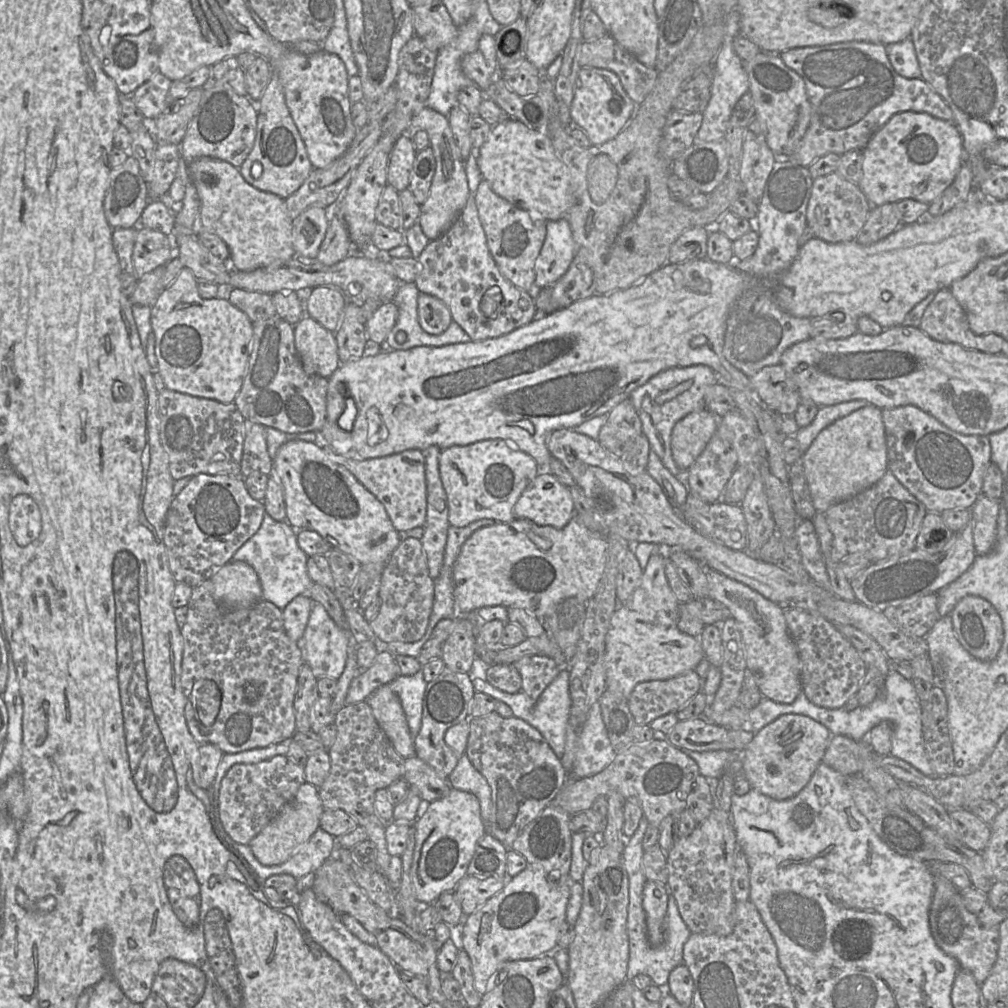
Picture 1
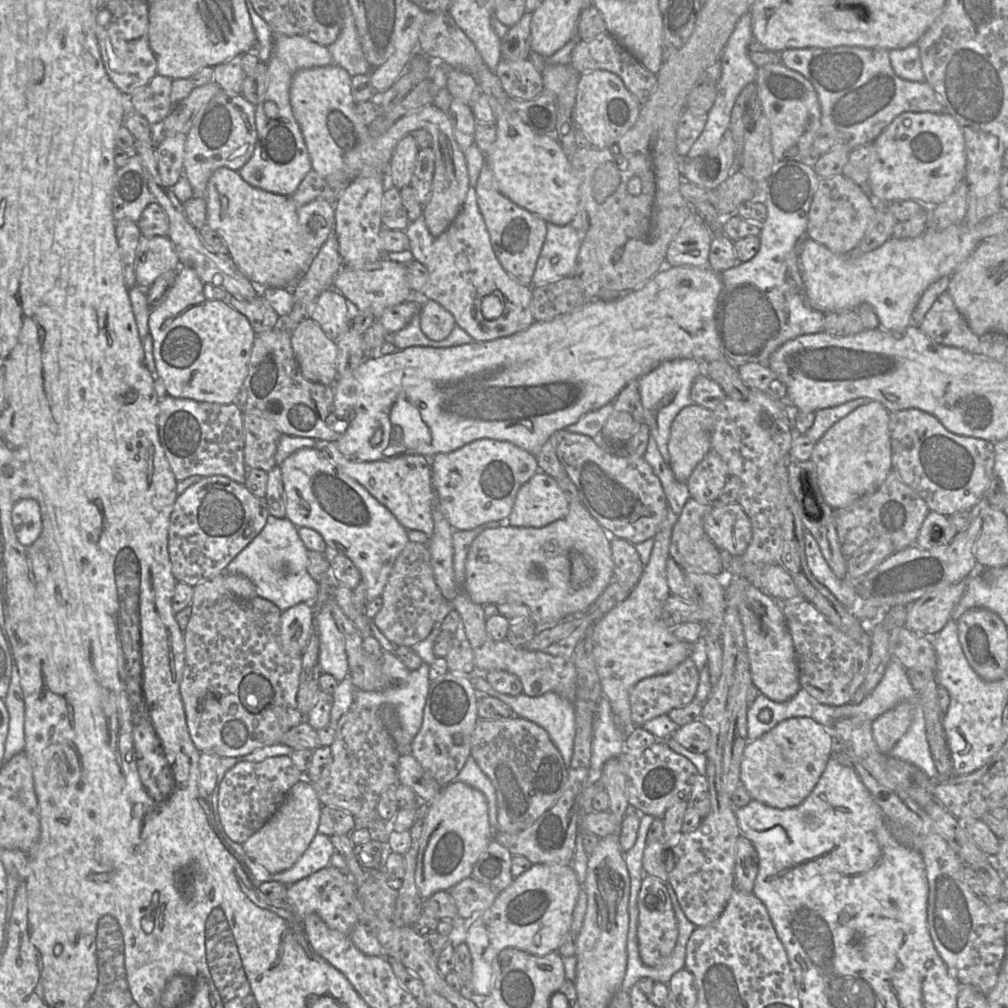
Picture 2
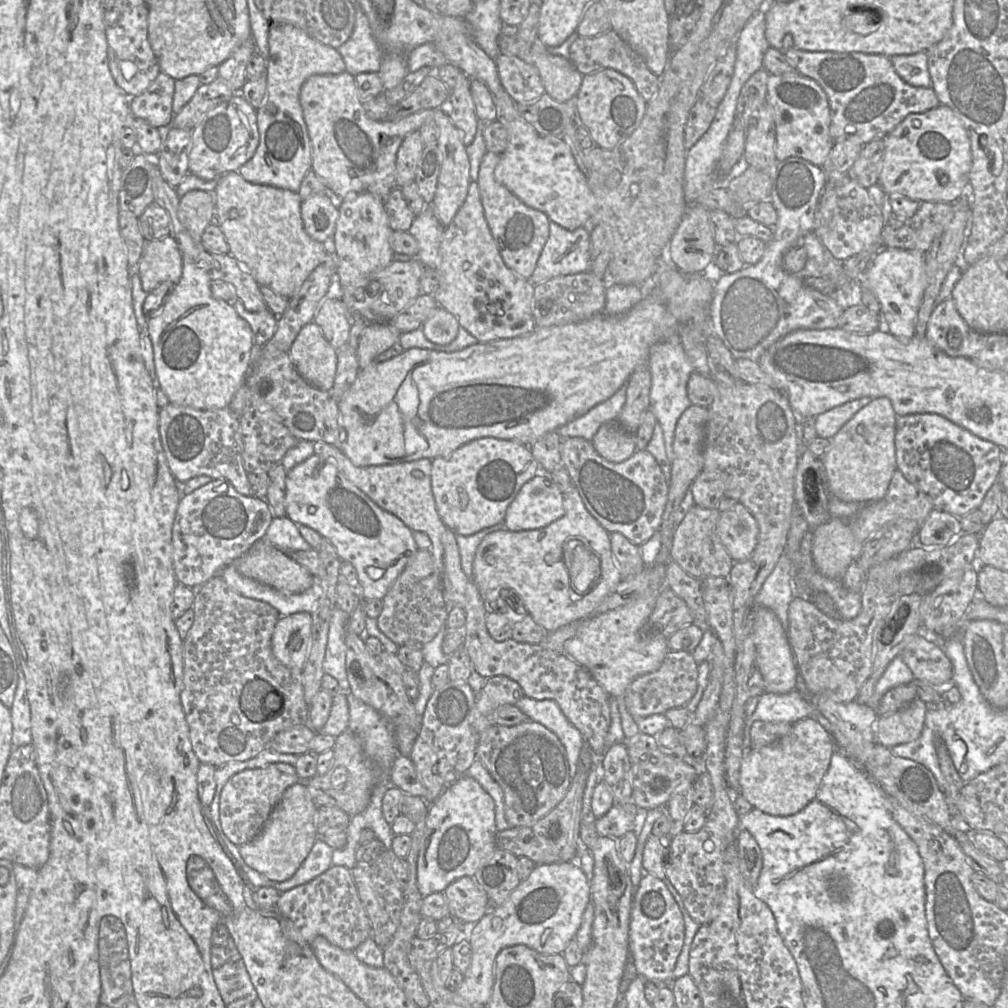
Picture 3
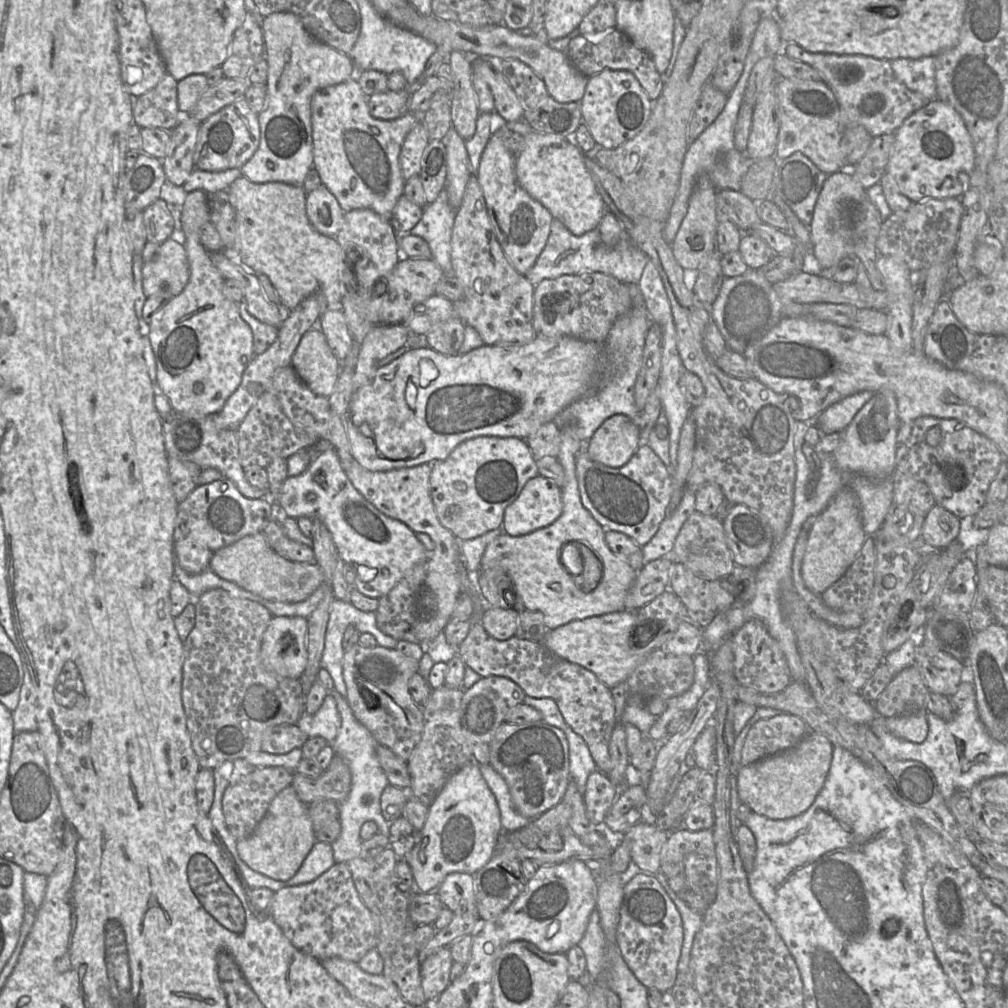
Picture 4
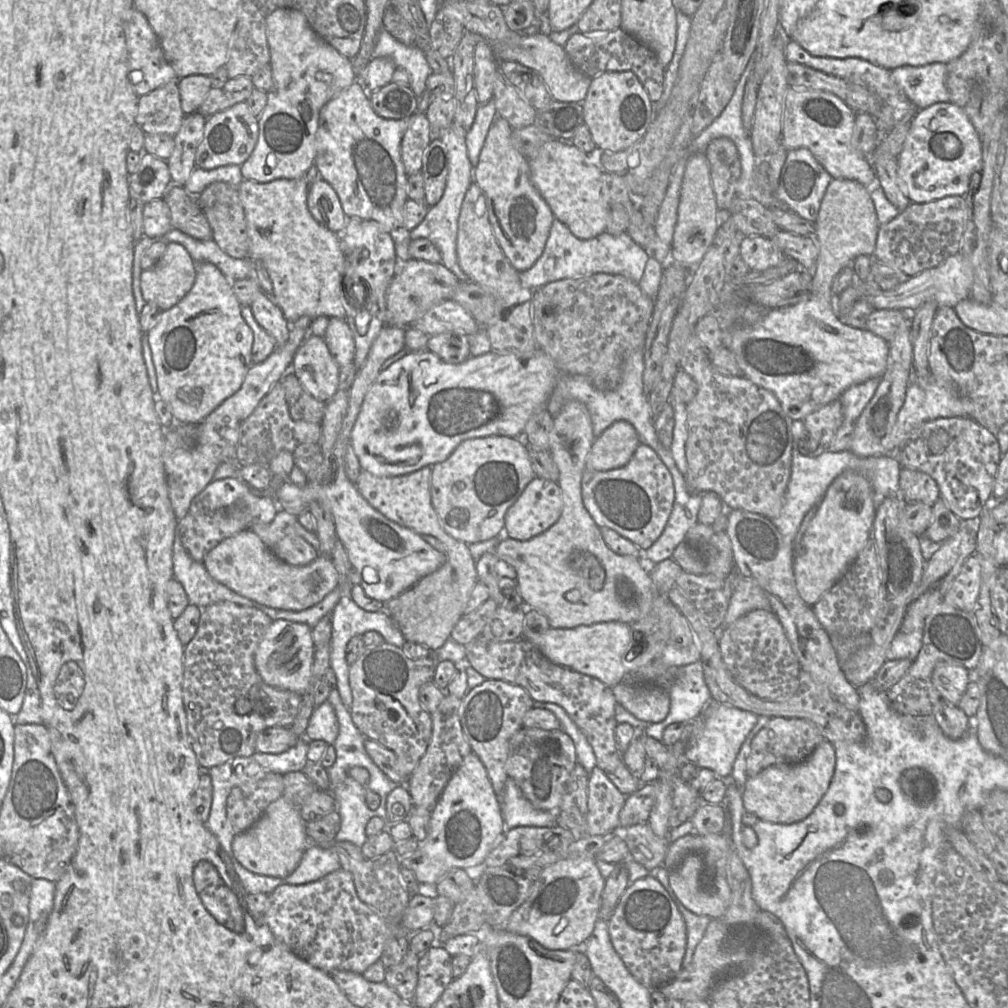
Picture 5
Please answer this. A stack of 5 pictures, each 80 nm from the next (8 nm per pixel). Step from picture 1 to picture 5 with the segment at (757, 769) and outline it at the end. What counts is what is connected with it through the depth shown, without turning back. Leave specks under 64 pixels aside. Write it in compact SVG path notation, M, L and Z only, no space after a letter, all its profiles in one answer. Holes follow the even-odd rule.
M824 739L814 751L797 764L780 764L762 770L746 780L742 803L744 809L759 819L776 824L792 824L805 819L826 793L835 770L833 744Z

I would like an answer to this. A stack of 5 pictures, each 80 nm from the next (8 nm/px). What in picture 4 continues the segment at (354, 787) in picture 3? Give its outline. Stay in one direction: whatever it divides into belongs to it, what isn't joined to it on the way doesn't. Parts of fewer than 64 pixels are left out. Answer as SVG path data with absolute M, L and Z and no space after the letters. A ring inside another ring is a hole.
M334 754L330 765L321 775L311 778L295 772L291 786L307 806L318 800L341 803L351 789L351 772L344 759Z

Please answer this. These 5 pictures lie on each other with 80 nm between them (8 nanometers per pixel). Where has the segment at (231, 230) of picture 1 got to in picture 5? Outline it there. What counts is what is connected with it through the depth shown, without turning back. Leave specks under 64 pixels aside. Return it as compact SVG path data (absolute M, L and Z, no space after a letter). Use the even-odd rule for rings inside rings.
M303 177L276 179L270 182L243 179L238 186L239 197L247 220L249 258L253 261L261 261L266 267L273 284L271 298L281 308L289 323L301 316L309 316L312 319L319 316L328 318L345 318L346 316L345 258L340 248L340 234L319 224L309 212L307 207L309 185Z

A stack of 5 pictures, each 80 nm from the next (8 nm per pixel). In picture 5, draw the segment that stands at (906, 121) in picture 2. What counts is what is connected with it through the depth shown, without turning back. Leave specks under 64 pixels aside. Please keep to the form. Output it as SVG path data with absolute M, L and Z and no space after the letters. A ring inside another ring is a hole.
M938 102L914 114L897 160L899 182L911 203L965 196L969 177L982 168L982 139L959 106Z

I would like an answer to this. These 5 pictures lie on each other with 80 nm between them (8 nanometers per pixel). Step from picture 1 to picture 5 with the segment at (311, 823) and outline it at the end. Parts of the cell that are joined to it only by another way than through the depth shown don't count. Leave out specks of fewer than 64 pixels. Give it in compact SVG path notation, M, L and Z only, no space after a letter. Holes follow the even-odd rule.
M281 796L268 805L253 826L235 835L232 850L237 861L248 871L286 878L295 871L310 843L300 808Z

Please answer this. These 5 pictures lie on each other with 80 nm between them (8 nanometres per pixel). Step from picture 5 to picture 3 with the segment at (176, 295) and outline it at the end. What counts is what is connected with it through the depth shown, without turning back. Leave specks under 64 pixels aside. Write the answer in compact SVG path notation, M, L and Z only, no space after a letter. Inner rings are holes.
M168 235L145 241L138 274L146 293L151 293L163 282L177 284L183 270L183 257L176 239Z

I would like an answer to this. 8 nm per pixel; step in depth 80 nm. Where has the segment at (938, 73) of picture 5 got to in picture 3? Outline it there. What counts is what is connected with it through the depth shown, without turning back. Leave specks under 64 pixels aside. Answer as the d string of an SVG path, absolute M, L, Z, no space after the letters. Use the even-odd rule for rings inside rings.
M917 52L910 55L893 55L889 59L896 73L907 84L926 88L932 86L926 52Z

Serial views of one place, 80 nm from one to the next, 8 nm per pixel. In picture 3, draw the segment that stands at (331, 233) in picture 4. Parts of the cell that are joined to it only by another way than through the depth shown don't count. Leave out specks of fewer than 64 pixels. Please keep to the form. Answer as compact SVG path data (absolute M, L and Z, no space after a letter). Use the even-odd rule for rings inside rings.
M329 193L302 200L301 218L306 233L315 241L329 244L339 216L338 202Z

